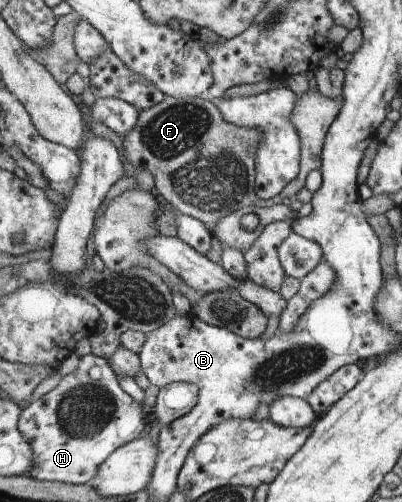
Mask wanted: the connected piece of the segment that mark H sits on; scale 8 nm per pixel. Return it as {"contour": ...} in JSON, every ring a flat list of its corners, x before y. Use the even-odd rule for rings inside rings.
{"contour":[[92,353,83,356,79,360,77,369,73,372,60,377,59,383,53,390,47,392,44,396,41,396,38,400,30,401,25,409,22,410,22,415,18,421,18,430,22,432,22,435,29,440,31,445,31,450,34,452,34,462,33,466,29,468,27,476,33,478,33,480,43,480,45,481,58,481,61,483,70,483,70,484,86,484,90,483,92,479,95,478,95,474,98,473,99,467,119,448,126,446,131,442,139,438,139,434,143,432,145,428,145,422,143,422,143,408,141,404,137,404,134,398,131,398,127,392,123,391,123,388,119,385,118,376,115,374,114,370,110,367,110,364,107,359,99,358]]}

